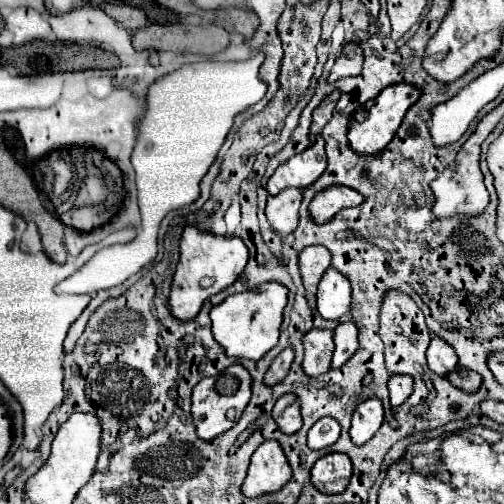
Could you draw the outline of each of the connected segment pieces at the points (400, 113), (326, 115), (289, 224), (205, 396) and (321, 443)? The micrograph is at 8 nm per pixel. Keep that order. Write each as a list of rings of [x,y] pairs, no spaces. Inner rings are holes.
[[[397,82],[397,84],[391,84],[387,86],[385,90],[381,90],[381,94],[369,102],[365,102],[361,106],[361,110],[367,112],[367,118],[363,122],[357,122],[353,120],[351,124],[351,130],[349,130],[349,144],[351,148],[357,152],[357,154],[365,154],[365,156],[371,156],[371,154],[377,154],[381,152],[389,142],[391,138],[395,136],[401,120],[405,118],[405,112],[419,100],[421,96],[421,90],[415,88],[413,84],[407,84],[407,82]]]
[[[335,90],[335,92],[331,92],[331,94],[315,108],[315,112],[313,112],[313,122],[311,122],[311,136],[313,136],[313,138],[315,138],[317,134],[321,134],[323,126],[331,120],[333,108],[335,108],[339,96],[341,96],[341,92]]]
[[[289,188],[277,196],[267,198],[267,220],[279,236],[287,236],[297,228],[299,204],[303,200],[301,188]]]
[[[231,364],[229,368],[225,368],[223,372],[219,372],[217,376],[213,378],[203,378],[195,390],[193,390],[193,406],[191,406],[191,414],[193,414],[193,422],[197,426],[197,434],[203,438],[203,440],[211,440],[227,430],[231,430],[237,422],[237,418],[243,414],[245,406],[249,404],[249,398],[251,398],[251,374],[239,364]],[[235,408],[237,410],[237,418],[235,420],[229,420],[227,418],[227,412]]]
[[[325,416],[325,418],[317,420],[317,422],[309,428],[307,444],[309,444],[311,450],[323,450],[323,448],[335,444],[337,438],[339,438],[339,434],[341,434],[339,422],[337,422],[335,418]]]

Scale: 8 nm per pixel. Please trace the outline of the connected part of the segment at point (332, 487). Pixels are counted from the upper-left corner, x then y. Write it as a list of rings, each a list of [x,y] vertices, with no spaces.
[[[325,454],[311,468],[311,482],[323,494],[341,494],[351,480],[351,460],[345,454]]]

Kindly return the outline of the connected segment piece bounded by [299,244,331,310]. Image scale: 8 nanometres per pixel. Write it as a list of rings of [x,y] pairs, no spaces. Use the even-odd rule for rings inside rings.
[[[319,244],[307,246],[299,254],[299,270],[303,276],[303,286],[307,290],[305,296],[311,310],[315,310],[315,294],[317,294],[319,280],[329,266],[331,266],[331,252],[325,246]]]

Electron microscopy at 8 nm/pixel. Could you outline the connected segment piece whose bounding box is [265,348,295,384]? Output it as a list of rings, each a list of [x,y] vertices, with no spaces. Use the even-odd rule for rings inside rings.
[[[285,348],[271,364],[271,368],[267,370],[265,374],[265,384],[279,384],[287,374],[289,374],[289,368],[293,364],[293,358],[295,358],[295,352],[293,348]]]

